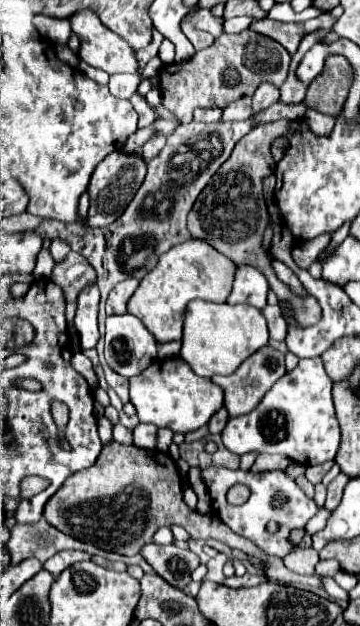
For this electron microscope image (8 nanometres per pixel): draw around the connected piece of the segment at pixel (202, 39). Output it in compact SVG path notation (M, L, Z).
M183 23L183 25L181 25L181 31L183 31L183 33L187 35L187 39L193 43L195 51L207 49L207 47L209 47L209 45L213 45L213 41L215 41L215 37L213 37L213 35L209 35L207 31L199 31L199 29L191 27L189 23Z

